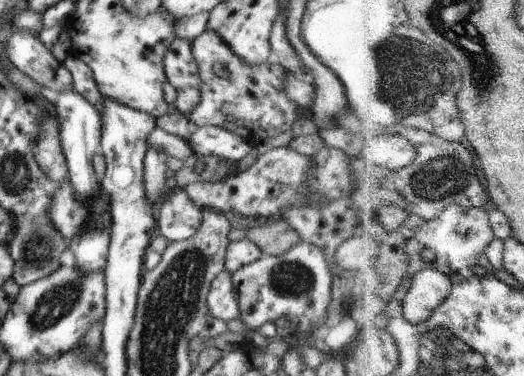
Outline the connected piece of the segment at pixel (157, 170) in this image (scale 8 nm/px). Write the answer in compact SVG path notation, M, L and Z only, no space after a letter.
M154 145L147 147L144 165L144 191L146 191L146 199L154 206L160 203L162 193L168 190L169 173L168 153L164 153L162 149L156 149Z

